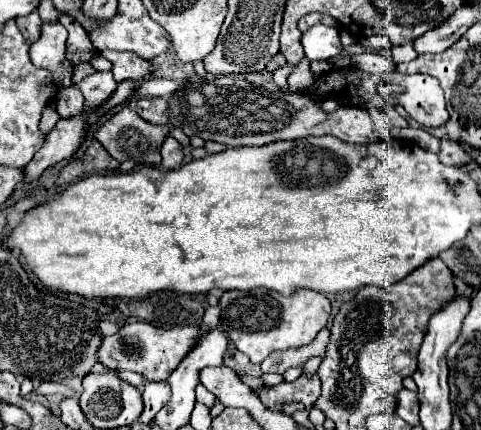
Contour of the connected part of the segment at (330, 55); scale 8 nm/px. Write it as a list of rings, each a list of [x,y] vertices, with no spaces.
[[[312,26],[302,34],[302,46],[308,60],[334,60],[342,54],[344,46],[340,34],[332,26]]]

